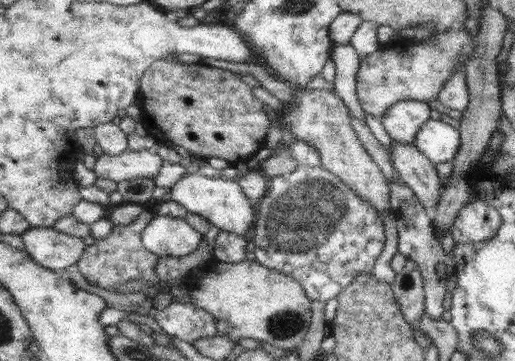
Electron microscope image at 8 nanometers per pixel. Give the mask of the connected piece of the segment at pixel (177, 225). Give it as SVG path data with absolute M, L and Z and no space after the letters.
M155 215L142 239L145 248L160 257L182 257L195 252L203 242L203 233L184 218Z

